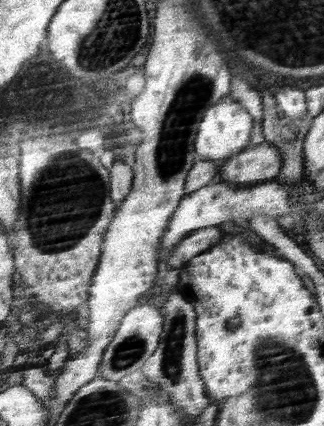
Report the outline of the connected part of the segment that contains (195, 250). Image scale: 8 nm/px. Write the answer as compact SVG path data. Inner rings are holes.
M220 226L207 227L196 231L195 234L188 235L180 246L177 246L175 253L168 259L167 265L182 269L185 265L195 259L205 251L212 250L224 242L225 231Z

